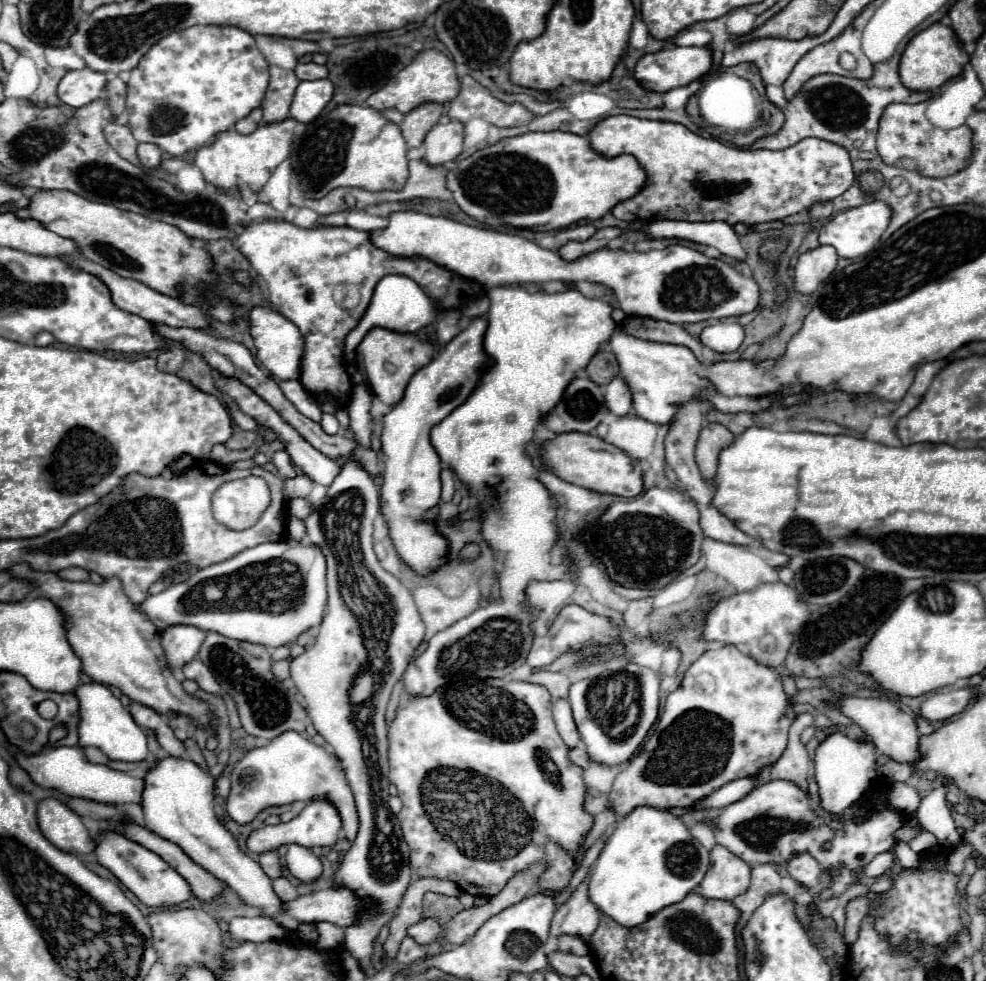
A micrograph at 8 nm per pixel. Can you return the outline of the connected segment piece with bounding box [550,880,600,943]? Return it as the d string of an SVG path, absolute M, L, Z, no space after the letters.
M584 880L570 896L570 900L554 912L550 936L560 938L562 934L570 934L588 943L592 934L596 932L598 922L600 922L600 912L590 902L586 892L586 880Z

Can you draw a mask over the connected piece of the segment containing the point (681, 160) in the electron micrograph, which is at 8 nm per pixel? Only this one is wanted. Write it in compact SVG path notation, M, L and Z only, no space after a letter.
M634 116L604 118L588 136L590 146L602 156L632 154L646 170L646 188L612 208L612 214L624 222L670 218L688 222L724 220L732 226L738 222L762 224L834 200L856 180L848 150L820 138L804 138L780 152L742 150L702 138L682 124Z

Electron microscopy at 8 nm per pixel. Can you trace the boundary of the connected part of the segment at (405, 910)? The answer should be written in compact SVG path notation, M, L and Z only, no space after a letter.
M420 878L418 882L414 882L402 902L400 908L396 910L396 916L392 918L392 926L390 926L390 936L386 940L386 952L388 952L388 960L396 958L398 946L402 942L402 938L406 936L408 926L414 926L416 922L420 922L422 918L422 896L426 892L438 892L438 894L446 894L446 896L460 896L462 890L448 880L436 880L436 878Z

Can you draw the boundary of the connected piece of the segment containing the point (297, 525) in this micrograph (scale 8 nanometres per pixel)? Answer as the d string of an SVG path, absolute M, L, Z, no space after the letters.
M288 516L288 532L290 532L290 538L292 540L302 540L304 536L306 536L306 528L304 528L304 522L302 520L298 520L298 518L292 518L292 516Z

